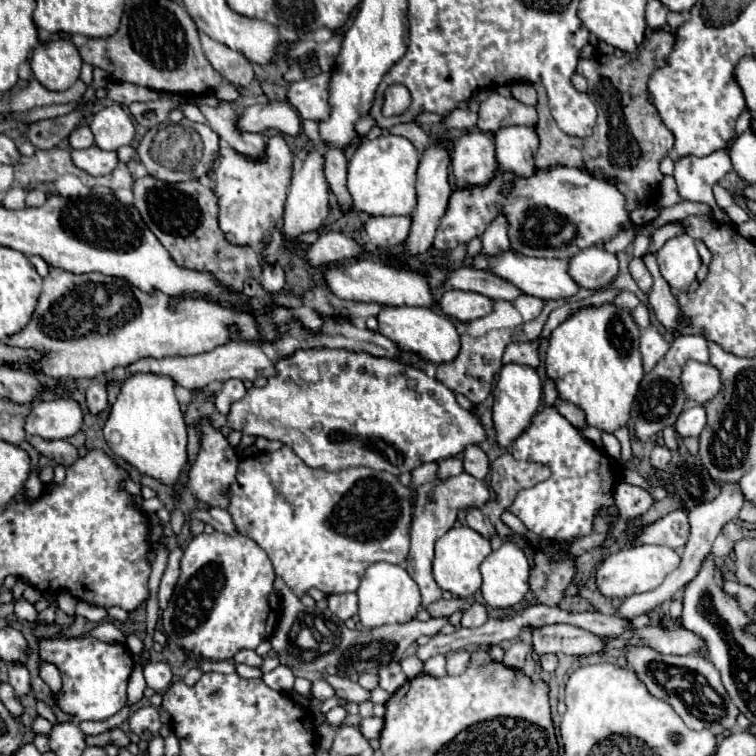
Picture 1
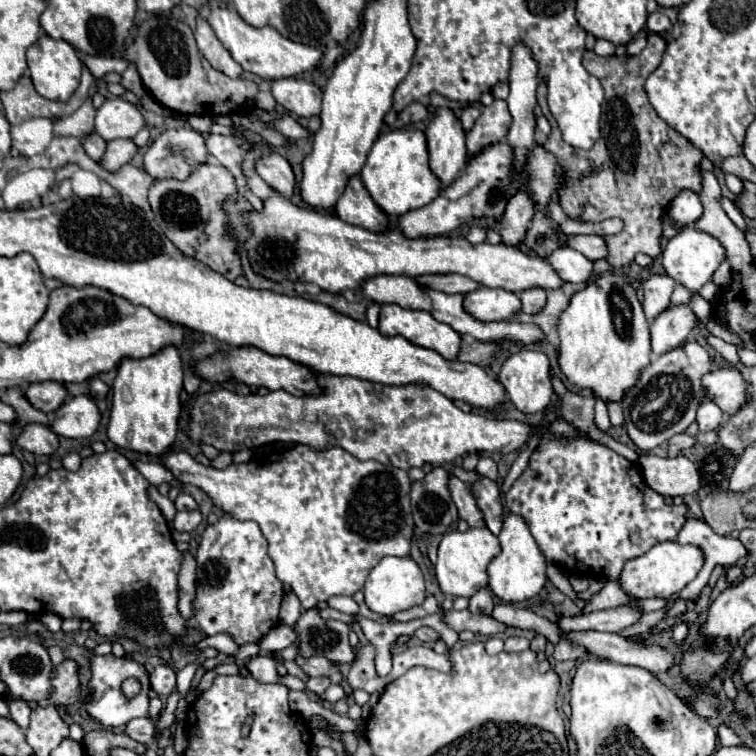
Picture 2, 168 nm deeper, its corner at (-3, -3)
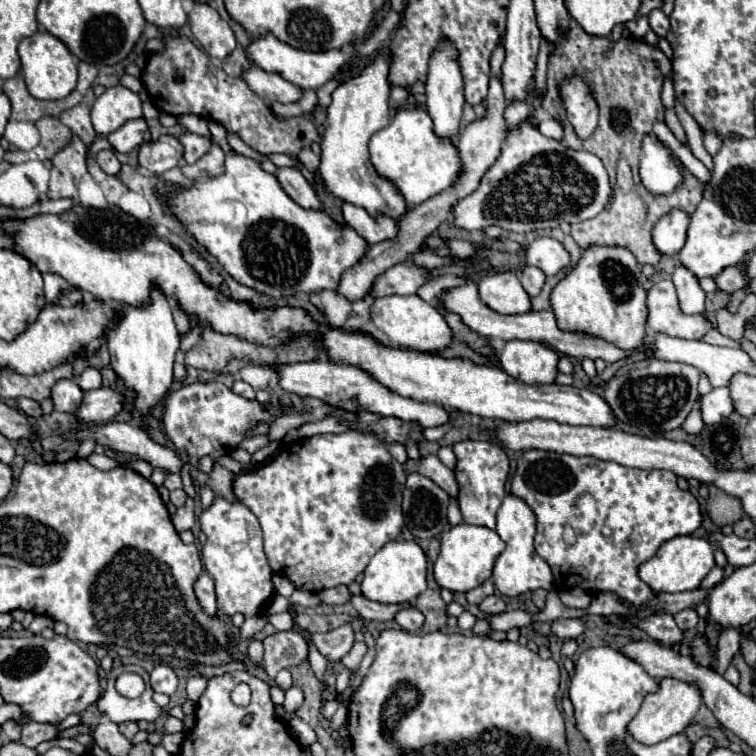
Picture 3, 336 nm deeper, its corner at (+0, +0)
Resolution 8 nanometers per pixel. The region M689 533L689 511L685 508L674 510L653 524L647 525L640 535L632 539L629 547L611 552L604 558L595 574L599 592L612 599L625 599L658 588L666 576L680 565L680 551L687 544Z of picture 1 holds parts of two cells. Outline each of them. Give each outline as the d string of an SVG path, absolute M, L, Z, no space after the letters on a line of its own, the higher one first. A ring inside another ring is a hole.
M681 508L647 525L631 544L661 545L680 552L688 542L689 533L689 511Z
M630 544L629 547L611 552L597 568L595 583L603 594L612 599L625 599L634 594L658 588L668 574L674 572L681 562L681 553L661 545Z

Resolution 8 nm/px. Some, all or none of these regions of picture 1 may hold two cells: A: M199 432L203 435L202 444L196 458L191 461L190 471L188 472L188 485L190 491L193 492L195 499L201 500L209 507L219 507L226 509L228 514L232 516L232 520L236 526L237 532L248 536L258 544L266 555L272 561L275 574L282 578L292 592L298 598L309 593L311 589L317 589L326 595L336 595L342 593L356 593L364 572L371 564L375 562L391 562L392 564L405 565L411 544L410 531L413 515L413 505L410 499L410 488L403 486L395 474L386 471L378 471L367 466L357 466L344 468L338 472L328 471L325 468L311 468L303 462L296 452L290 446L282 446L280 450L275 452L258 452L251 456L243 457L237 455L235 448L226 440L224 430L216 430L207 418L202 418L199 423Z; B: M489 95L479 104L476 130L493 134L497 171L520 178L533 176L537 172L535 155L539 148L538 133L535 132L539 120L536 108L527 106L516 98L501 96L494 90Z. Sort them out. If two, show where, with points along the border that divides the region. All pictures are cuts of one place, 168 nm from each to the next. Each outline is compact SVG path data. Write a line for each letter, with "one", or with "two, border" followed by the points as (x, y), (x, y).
A: two, border (240, 455), (234, 480), (224, 491), (228, 501), (226, 508)
B: two, border (534, 127), (506, 125), (493, 134)

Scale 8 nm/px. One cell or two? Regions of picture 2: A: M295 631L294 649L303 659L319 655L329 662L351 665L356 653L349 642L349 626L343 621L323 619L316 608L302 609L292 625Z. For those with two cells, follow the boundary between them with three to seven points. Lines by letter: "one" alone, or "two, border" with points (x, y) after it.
A: one

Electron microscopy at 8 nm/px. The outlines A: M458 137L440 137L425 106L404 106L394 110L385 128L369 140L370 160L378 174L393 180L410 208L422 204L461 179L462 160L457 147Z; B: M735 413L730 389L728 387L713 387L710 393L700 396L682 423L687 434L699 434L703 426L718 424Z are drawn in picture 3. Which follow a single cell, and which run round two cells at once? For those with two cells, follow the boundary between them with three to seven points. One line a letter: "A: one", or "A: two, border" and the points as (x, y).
A: one
B: two, border (700, 398), (700, 413), (704, 425)

